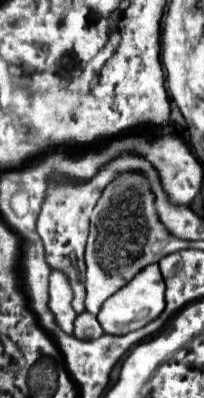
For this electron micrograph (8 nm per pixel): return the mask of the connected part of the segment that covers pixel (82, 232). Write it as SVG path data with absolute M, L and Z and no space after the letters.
M124 152L118 158L112 158L110 162L106 162L104 166L100 166L98 174L86 182L76 182L72 178L64 180L60 186L54 188L54 192L46 194L46 200L42 204L42 212L38 216L38 234L44 242L46 254L48 254L48 264L52 268L64 270L72 282L74 288L74 300L72 306L76 310L76 314L84 312L84 300L80 300L80 290L82 290L82 282L84 282L84 274L86 274L86 264L84 264L84 248L86 248L86 240L88 240L88 222L90 222L90 214L92 208L96 206L104 186L108 186L108 182L112 182L112 178L120 172L120 170L142 170L148 166L152 166L144 156L134 154L134 152Z

